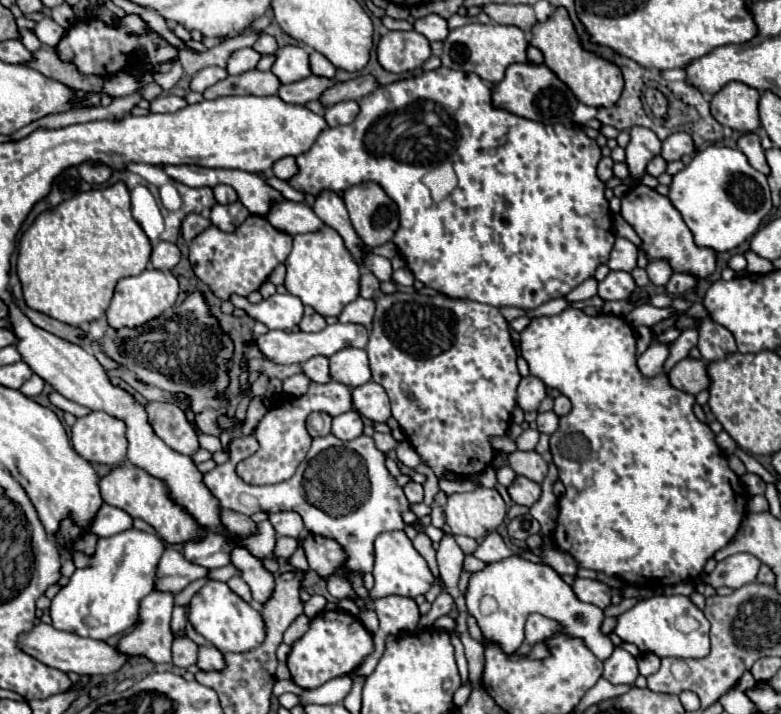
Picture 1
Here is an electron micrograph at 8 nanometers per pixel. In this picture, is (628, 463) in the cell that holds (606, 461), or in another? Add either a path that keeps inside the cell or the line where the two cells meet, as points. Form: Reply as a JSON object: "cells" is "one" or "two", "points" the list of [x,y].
{"cells":"one","points":[[618,461]]}

